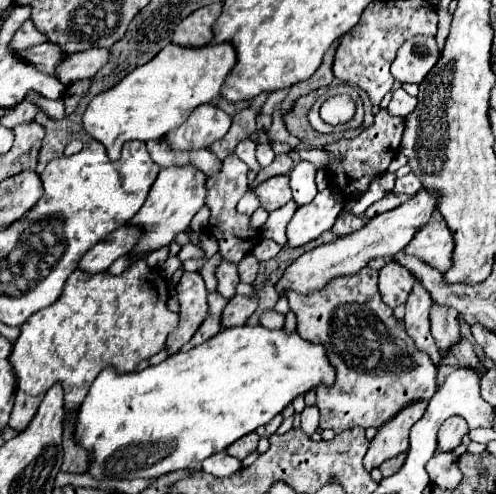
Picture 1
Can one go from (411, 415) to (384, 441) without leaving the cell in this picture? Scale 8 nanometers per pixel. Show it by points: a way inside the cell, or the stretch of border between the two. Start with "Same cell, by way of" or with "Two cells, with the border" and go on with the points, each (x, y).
Same cell, by way of (395, 426)

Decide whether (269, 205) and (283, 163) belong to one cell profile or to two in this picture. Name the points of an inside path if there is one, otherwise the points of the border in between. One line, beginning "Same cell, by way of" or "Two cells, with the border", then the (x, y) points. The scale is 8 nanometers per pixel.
Two cells, with the border (254, 190), (258, 185), (260, 185), (260, 183), (263, 183), (264, 181), (267, 181), (268, 179), (275, 177), (276, 175), (288, 174)

